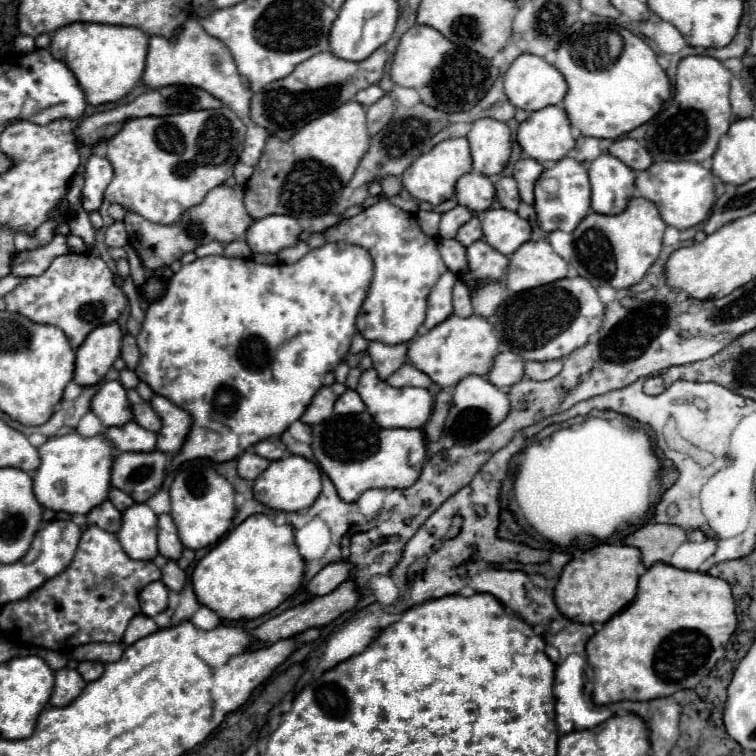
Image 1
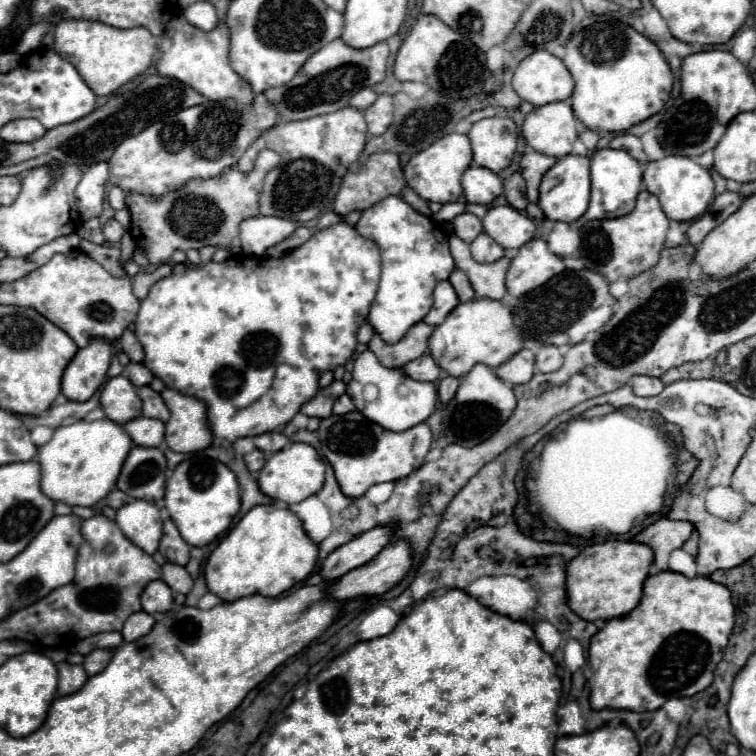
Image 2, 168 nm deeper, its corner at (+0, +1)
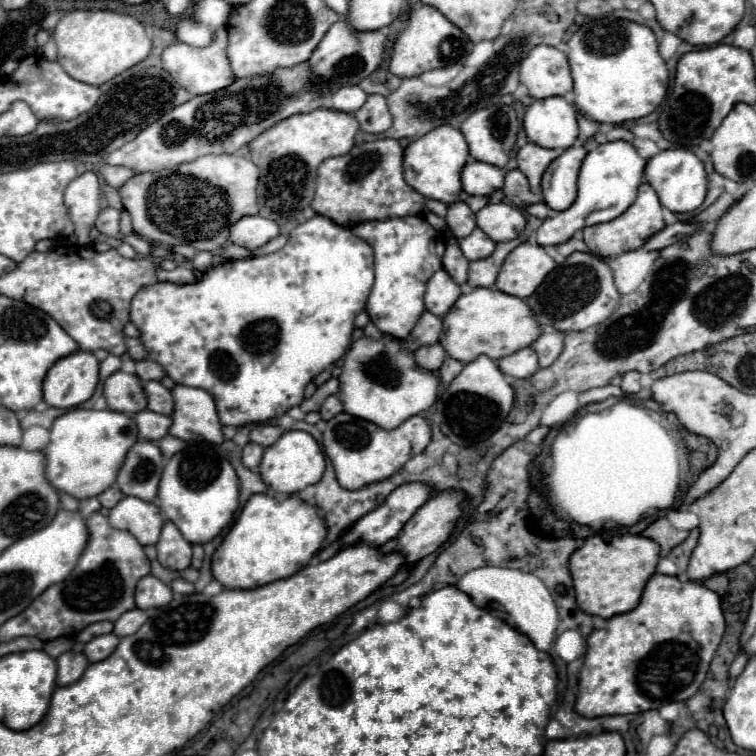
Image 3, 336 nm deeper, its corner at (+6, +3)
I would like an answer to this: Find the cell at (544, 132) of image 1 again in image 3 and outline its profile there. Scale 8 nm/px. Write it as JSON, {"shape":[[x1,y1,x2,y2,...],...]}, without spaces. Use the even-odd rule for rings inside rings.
{"shape":[[546,97,534,101,524,115,528,139,546,149,568,149,578,137,576,107,564,97]]}

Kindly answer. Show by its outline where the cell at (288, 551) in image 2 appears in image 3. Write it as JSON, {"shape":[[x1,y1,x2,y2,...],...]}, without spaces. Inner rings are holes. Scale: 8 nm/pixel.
{"shape":[[258,493,248,499,238,521,212,557,214,577,228,589,256,589,278,579,288,579,310,563,322,549,326,525,318,509,296,495]]}

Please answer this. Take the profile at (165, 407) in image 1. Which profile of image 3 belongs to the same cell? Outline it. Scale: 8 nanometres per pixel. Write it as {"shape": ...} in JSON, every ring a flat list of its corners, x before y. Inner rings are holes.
{"shape":[[176,385,174,395,174,413,170,435,186,441,204,439,208,443,222,443,222,423,216,413,214,397,204,389,194,389,186,385]]}

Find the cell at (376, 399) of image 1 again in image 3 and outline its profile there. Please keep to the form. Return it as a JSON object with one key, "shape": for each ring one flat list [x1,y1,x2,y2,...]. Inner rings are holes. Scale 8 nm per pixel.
{"shape":[[382,335,380,339,356,339,344,355,342,373,338,379,340,389,336,395,342,401,344,411,372,421,382,429,394,429,402,421,426,411,438,395,438,377,428,369,424,371,414,361,414,353,404,349,402,341,390,335]]}

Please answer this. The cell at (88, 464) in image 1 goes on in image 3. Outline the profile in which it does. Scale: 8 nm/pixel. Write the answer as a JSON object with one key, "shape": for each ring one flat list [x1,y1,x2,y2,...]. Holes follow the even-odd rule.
{"shape":[[72,409,64,415,60,415,52,429,50,429,50,445,44,449,46,455,46,475,50,483,64,493,70,493,76,499,88,499,96,497,98,493,106,491,118,475,118,469,122,467,122,461,126,459,126,453,130,451,130,445,138,441,138,427,134,425,134,417,110,409]]}

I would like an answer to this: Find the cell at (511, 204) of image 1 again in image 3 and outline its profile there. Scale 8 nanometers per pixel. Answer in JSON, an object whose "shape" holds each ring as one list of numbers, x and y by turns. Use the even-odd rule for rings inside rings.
{"shape":[[520,169,508,171,506,181,504,181,504,197,508,203,514,203,516,207,528,207,532,203,542,201,540,195,534,195,526,175]]}

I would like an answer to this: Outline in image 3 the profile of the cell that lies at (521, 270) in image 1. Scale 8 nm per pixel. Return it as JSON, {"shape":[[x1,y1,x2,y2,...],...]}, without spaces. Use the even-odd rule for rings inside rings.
{"shape":[[522,243,506,257,496,279,496,289,514,297,530,297,554,267,556,263,544,247]]}

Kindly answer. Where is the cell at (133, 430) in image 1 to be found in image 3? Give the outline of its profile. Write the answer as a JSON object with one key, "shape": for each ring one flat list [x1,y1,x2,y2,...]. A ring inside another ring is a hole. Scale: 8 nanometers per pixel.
{"shape":[[140,411,134,415,136,425,138,425,138,437,146,441,160,441,162,437,168,435,168,429,172,425,172,417,160,415,154,411]]}

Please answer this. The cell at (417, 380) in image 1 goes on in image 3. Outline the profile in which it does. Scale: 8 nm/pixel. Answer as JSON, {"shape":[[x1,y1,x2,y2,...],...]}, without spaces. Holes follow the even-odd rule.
{"shape":[[434,343,434,345,424,345,422,349,418,349,416,353,416,363,428,371,438,371,440,365,444,363,444,359,448,357,444,347,440,343]]}

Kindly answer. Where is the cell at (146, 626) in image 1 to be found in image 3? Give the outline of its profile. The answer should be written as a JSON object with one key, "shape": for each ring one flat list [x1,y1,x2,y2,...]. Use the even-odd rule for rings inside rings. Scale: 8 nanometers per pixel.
{"shape":[[130,609,114,623,114,635,118,635,118,637,134,635,146,623,146,619,148,617,142,609]]}

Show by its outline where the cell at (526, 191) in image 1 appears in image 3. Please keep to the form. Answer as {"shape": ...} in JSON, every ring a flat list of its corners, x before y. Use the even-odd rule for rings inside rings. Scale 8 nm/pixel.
{"shape":[[526,143,520,151,518,151,518,169,528,177,530,181,530,189,534,193,540,193,540,179,546,171,546,167,550,165,550,161,554,161,562,151,560,149,544,149,540,145,534,143]]}

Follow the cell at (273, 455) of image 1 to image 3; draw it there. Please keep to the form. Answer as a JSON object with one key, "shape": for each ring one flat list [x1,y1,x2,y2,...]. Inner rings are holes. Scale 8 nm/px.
{"shape":[[260,423,260,425,254,425,254,427,252,427,252,431,250,431,250,441,258,443,258,445,262,445,262,447,270,447,270,445,274,445,274,443,280,439,282,433,284,433,284,429,278,427,278,425]]}

